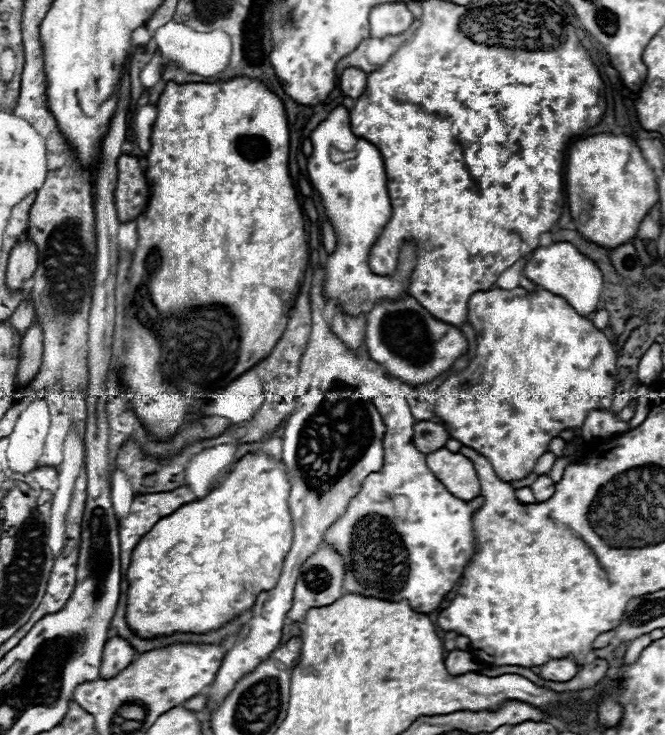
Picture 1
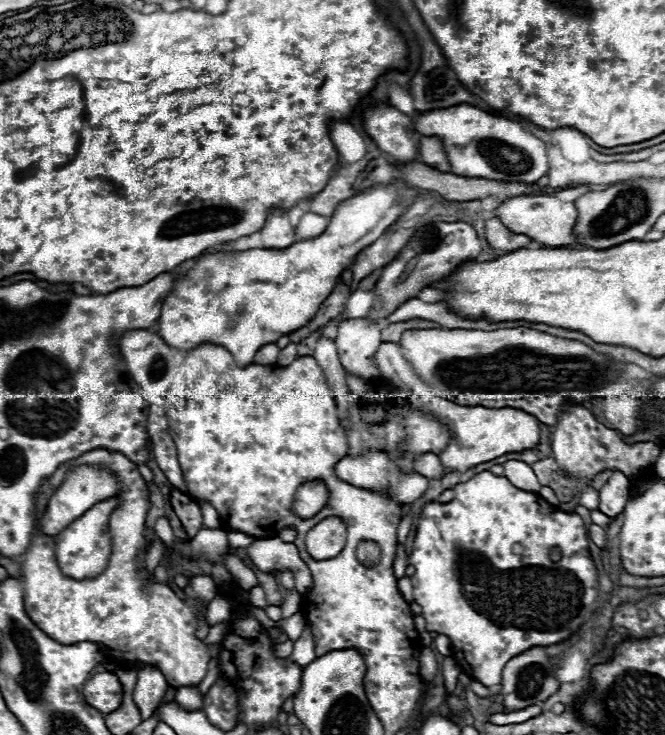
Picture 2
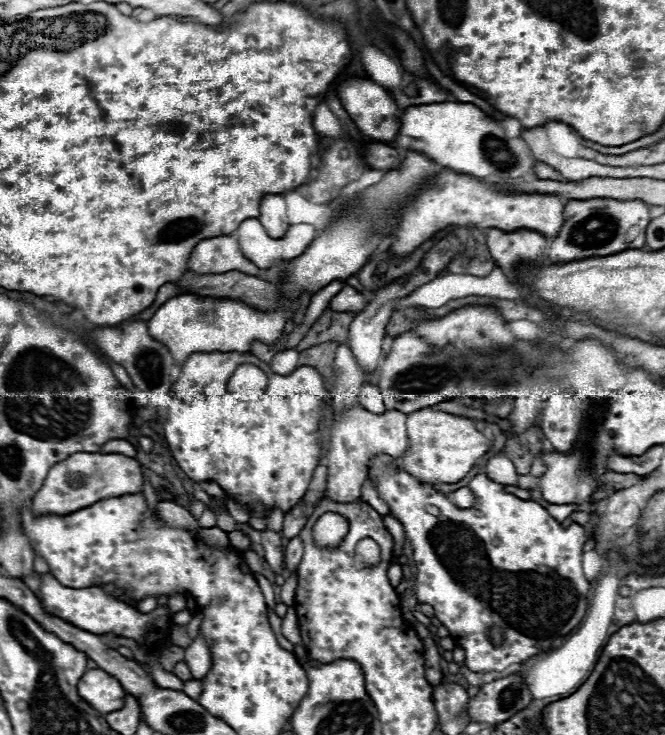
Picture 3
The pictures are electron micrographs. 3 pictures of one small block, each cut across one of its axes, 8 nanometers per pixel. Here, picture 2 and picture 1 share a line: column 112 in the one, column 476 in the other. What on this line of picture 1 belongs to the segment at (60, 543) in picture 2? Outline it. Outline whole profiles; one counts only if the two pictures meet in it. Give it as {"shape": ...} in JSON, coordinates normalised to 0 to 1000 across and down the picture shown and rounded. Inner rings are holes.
{"shape":[[[605,533],[577,539],[562,547],[577,577],[577,634],[571,642],[550,648],[541,669],[523,683],[520,697],[490,721],[487,737],[502,740],[520,762],[517,805],[562,811],[571,816],[614,816],[623,833],[647,835],[665,819],[665,814],[695,786],[698,770],[713,754],[713,721],[710,699],[725,688],[725,675],[713,680],[689,680],[641,634],[641,620],[623,610],[623,577],[614,547]]]}

